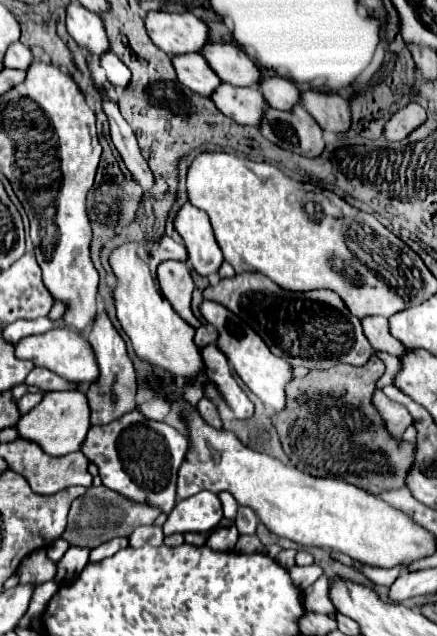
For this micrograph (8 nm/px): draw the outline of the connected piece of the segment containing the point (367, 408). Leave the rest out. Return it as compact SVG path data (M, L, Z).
M372 355L362 367L340 363L326 371L310 371L304 379L294 379L288 385L288 407L284 407L284 411L276 415L274 425L278 429L282 449L294 467L308 471L314 477L332 475L336 479L372 491L374 495L394 491L406 485L406 477L414 467L416 443L398 441L396 437L392 437L384 425L384 419L372 403L376 381L382 377L382 373L384 363L376 355Z

